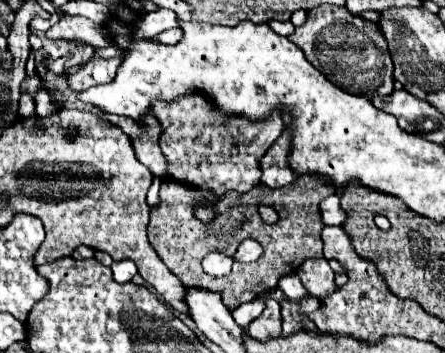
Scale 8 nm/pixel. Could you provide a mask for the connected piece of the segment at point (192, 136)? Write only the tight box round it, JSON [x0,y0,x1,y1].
[153,94,283,222]

